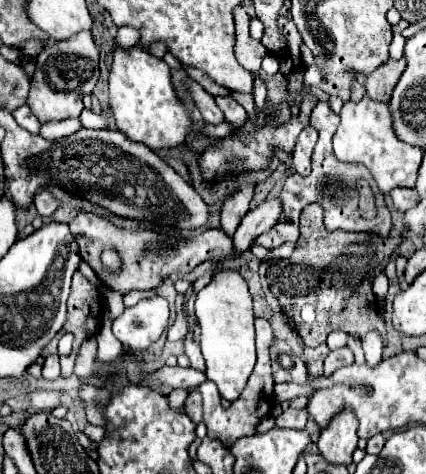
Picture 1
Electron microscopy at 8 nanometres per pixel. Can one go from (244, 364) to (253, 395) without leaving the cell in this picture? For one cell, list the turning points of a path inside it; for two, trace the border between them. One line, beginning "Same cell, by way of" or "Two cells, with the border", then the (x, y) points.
Two cells, with the border (232, 403), (241, 396), (257, 362), (255, 317)

